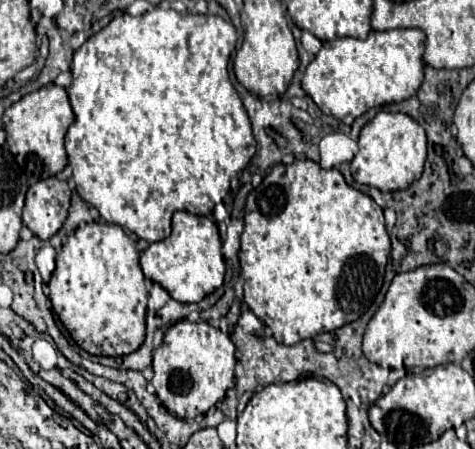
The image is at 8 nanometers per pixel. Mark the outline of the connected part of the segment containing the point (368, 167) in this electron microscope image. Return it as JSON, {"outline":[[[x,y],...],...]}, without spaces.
{"outline":[[[377,113],[359,135],[359,153],[351,163],[351,173],[357,183],[375,187],[379,191],[407,189],[423,173],[427,159],[427,139],[423,127],[405,113]]]}

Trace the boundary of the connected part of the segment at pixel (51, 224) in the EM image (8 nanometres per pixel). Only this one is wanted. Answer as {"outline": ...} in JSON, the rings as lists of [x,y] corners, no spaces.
{"outline":[[[57,177],[43,179],[29,187],[25,199],[25,225],[39,237],[51,239],[67,219],[71,189]]]}

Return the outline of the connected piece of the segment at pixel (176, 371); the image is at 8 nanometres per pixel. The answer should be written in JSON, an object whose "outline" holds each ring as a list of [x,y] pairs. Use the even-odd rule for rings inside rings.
{"outline":[[[177,321],[165,331],[163,343],[153,351],[153,387],[163,405],[181,419],[193,419],[207,413],[217,401],[225,399],[225,391],[235,379],[235,345],[230,335],[205,321]]]}

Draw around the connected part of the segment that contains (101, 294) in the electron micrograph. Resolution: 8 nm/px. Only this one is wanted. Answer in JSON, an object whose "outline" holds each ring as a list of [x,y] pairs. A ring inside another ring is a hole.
{"outline":[[[95,221],[79,227],[57,255],[57,267],[47,285],[53,311],[73,341],[87,353],[119,357],[137,351],[143,343],[145,277],[139,265],[137,243],[123,227]]]}

